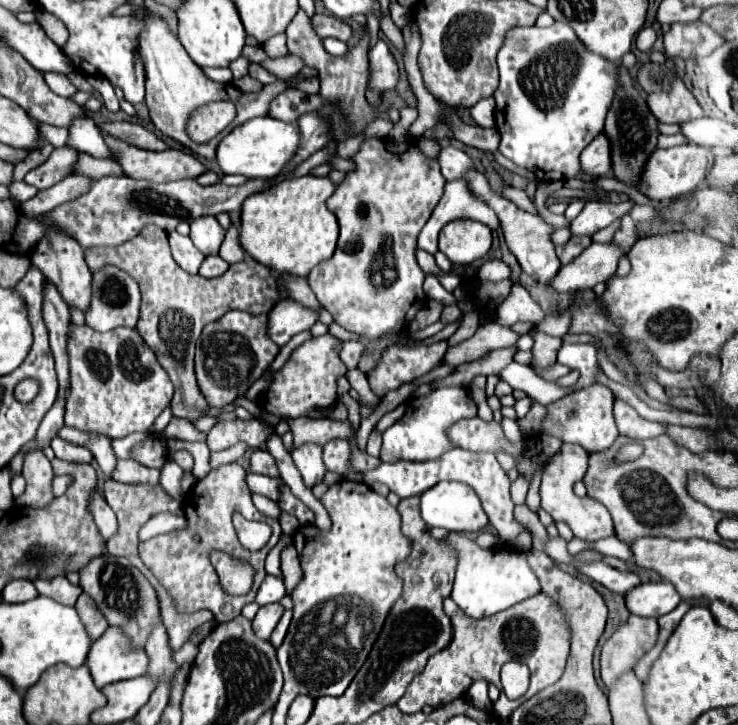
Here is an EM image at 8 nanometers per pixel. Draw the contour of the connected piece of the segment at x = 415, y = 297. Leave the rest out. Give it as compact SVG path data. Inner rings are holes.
M365 138L351 160L355 162L355 170L347 172L345 180L327 200L327 208L337 216L341 228L337 250L329 260L323 260L309 272L309 286L315 292L317 300L331 312L335 322L349 332L369 336L371 340L385 336L389 330L407 332L409 338L418 340L434 336L445 327L441 321L418 331L412 331L409 322L423 308L427 298L423 292L425 274L417 264L415 248L417 236L429 220L445 186L439 162L437 158L427 158L415 144L415 140L397 144L385 138Z

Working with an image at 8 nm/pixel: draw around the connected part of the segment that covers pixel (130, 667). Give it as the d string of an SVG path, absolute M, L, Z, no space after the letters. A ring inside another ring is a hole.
M107 628L103 636L91 644L85 664L97 688L103 688L111 682L143 676L147 654L143 650L131 650L131 644L127 644L119 628Z

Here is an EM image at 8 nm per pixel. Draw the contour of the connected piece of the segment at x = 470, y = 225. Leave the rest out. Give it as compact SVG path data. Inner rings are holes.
M451 220L439 234L439 250L457 264L473 264L491 248L491 228L477 220Z

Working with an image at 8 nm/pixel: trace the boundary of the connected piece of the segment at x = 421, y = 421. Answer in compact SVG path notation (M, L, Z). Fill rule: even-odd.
M445 386L437 388L427 396L409 400L407 412L401 420L389 426L383 432L383 446L381 446L381 460L395 462L395 460L411 460L411 462L425 462L435 460L441 454L453 450L455 446L447 438L447 428L453 426L457 420L477 416L477 404L471 396L467 386Z

